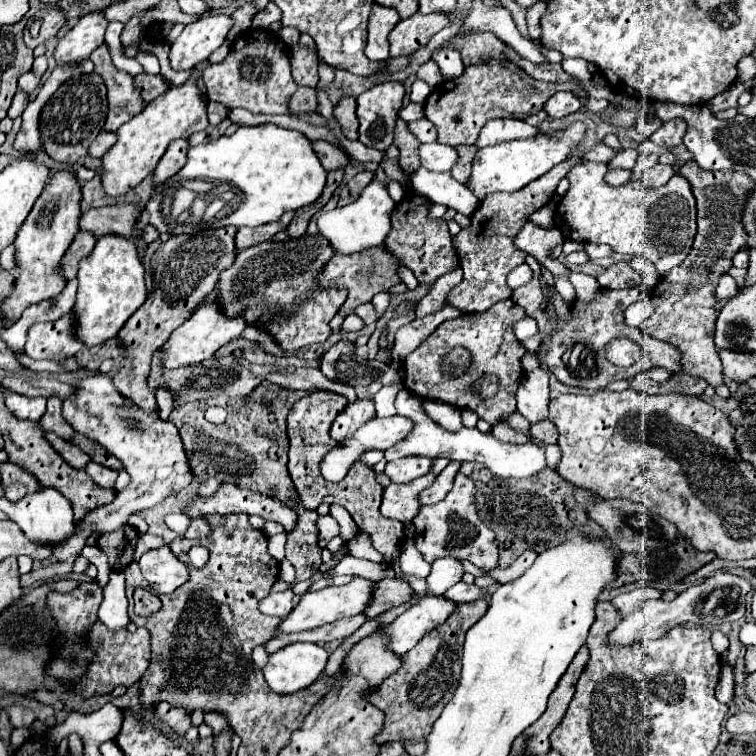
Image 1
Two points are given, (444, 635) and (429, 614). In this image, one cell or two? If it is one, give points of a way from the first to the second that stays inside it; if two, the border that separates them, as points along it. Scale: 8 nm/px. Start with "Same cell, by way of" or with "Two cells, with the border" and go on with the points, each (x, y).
Two cells, with the border (402, 657), (409, 650), (412, 650), (420, 642), (420, 639), (424, 638), (424, 635), (442, 626), (460, 605)

